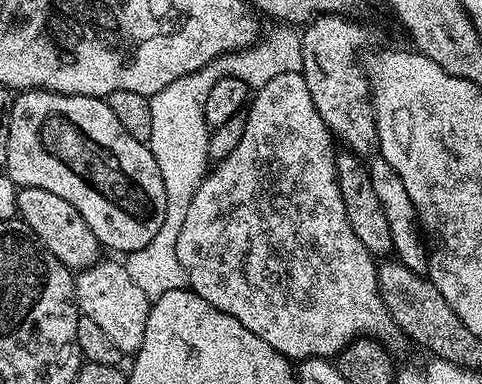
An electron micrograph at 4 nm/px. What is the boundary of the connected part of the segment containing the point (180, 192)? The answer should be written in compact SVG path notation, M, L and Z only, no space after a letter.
M292 27L276 28L280 29L272 29L269 33L267 30L266 36L250 48L225 53L206 67L174 79L174 83L162 87L162 91L150 98L150 115L154 120L150 122L150 139L146 144L158 163L158 171L162 171L162 183L166 187L166 219L162 219L158 235L154 235L146 247L126 257L130 279L134 279L134 283L146 291L149 299L166 295L166 291L185 288L188 283L186 271L182 271L182 263L178 263L178 235L182 232L182 223L186 223L186 207L190 207L190 199L194 199L198 187L210 172L210 130L204 118L204 104L206 95L210 95L210 87L214 87L214 83L223 77L237 77L249 87L259 87L270 83L270 79L275 79L277 75L300 72L300 33Z

